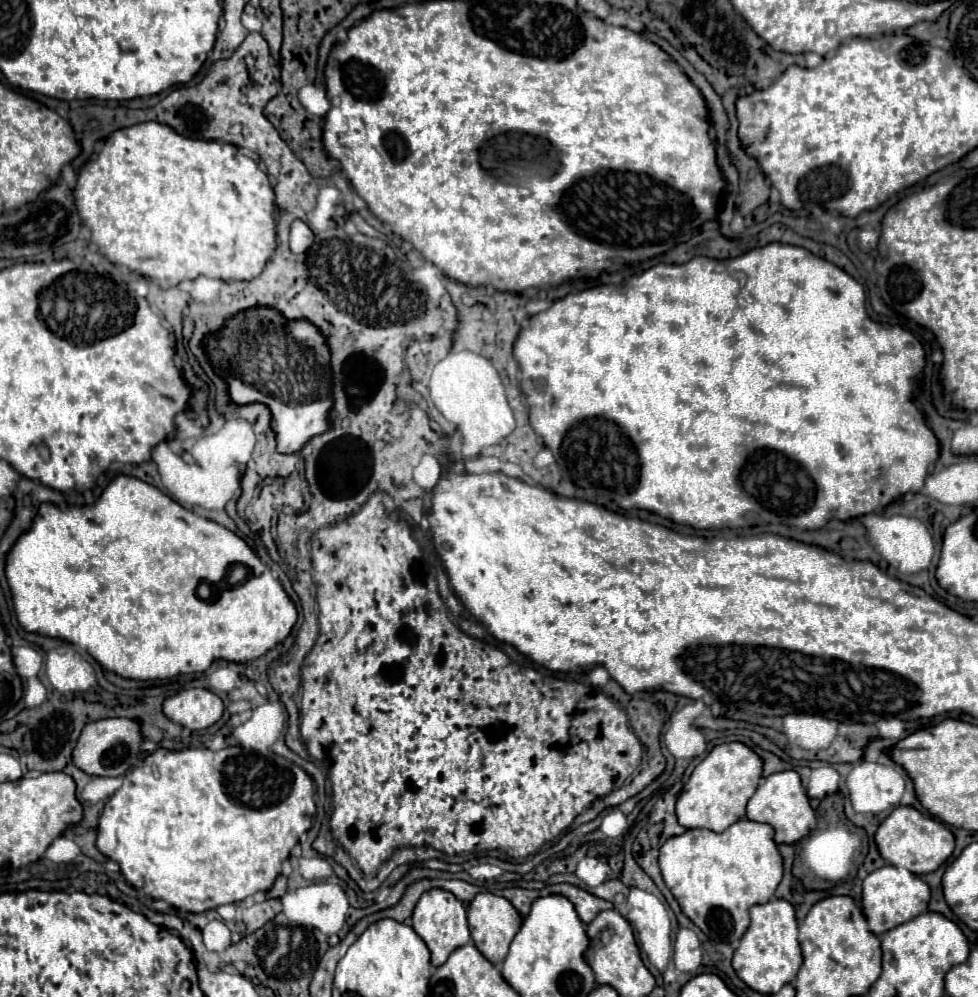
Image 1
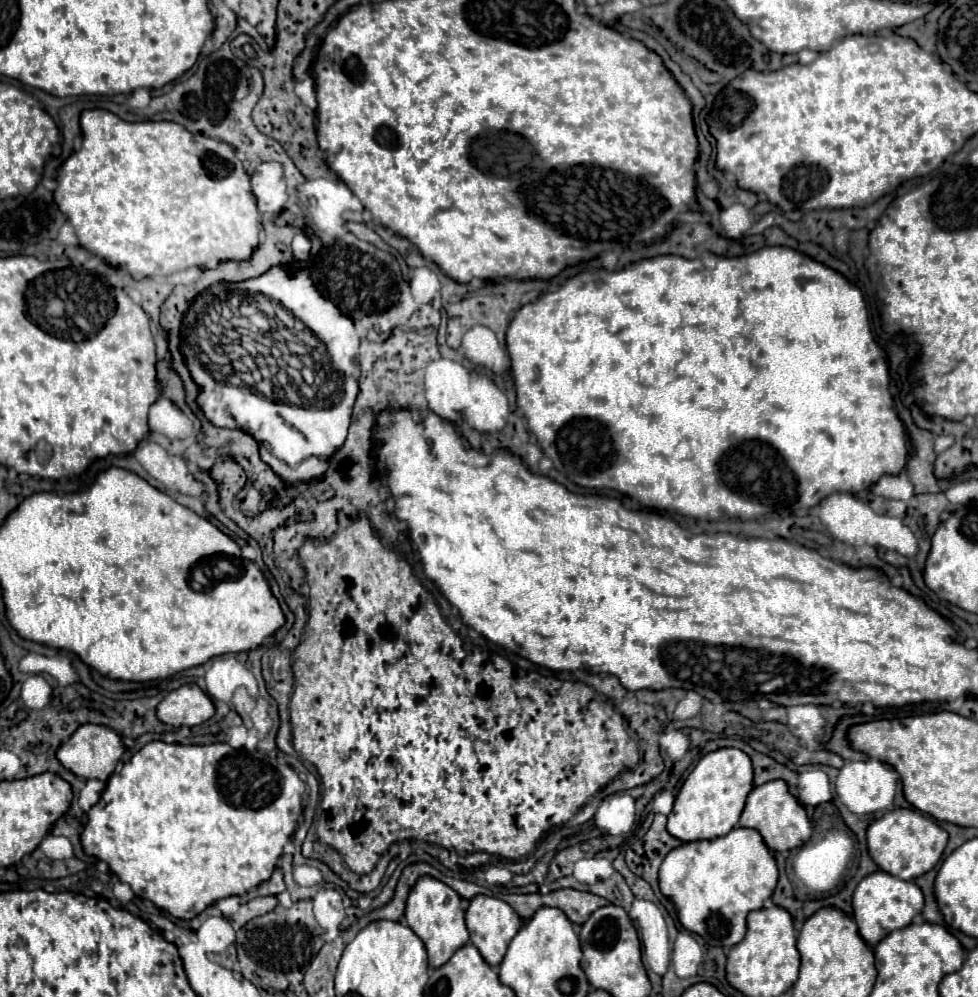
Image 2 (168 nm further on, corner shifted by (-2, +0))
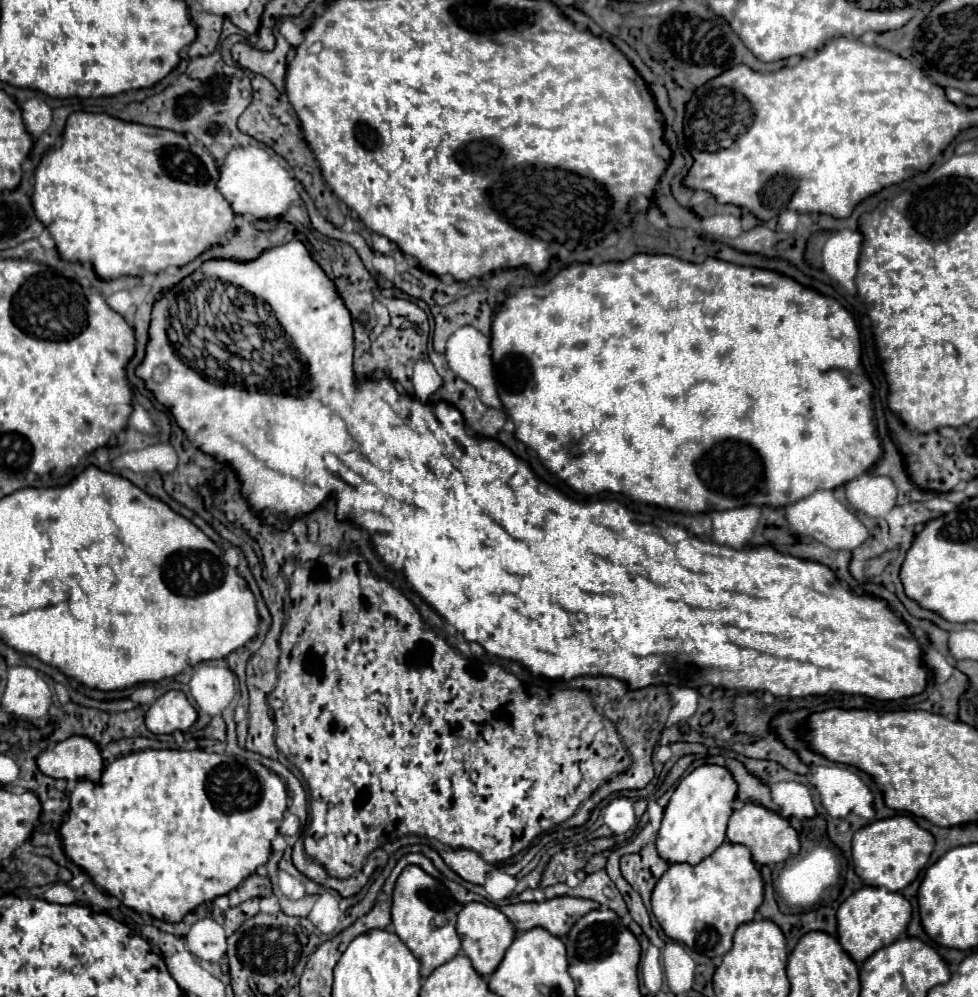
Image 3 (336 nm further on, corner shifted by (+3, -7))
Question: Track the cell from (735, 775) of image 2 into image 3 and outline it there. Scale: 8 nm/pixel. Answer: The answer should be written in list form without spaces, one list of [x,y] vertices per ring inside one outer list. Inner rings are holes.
[[[704,764],[690,772],[674,790],[666,810],[660,832],[656,836],[656,848],[668,862],[698,864],[710,856],[726,838],[726,826],[732,814],[732,806],[738,794],[738,784],[726,766]]]

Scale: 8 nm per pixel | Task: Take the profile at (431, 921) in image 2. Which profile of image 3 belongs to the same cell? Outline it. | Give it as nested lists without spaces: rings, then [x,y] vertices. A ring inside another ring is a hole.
[[[406,866],[398,876],[392,900],[392,924],[400,940],[420,960],[422,980],[460,952],[460,938],[456,934],[456,900],[440,880],[428,876],[418,866]]]

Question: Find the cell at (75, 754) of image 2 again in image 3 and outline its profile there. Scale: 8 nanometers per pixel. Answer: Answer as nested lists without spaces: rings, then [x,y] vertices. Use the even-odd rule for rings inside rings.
[[[70,736],[54,748],[44,750],[38,756],[38,768],[52,778],[64,778],[68,782],[100,780],[104,758],[94,740]]]

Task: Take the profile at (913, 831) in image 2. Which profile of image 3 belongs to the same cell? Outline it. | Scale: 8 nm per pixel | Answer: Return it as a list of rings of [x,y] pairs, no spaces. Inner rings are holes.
[[[892,816],[876,820],[860,828],[852,838],[852,860],[856,874],[866,886],[880,886],[892,892],[900,892],[910,882],[914,882],[920,870],[930,860],[934,850],[934,836],[920,828],[910,816]]]

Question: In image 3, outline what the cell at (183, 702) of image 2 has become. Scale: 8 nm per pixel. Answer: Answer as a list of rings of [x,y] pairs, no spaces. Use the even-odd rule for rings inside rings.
[[[170,690],[158,698],[146,712],[146,726],[154,734],[184,732],[198,720],[198,712],[180,690]]]

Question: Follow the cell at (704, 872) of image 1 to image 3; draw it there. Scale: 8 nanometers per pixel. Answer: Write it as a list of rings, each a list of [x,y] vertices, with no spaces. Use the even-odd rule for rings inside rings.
[[[724,842],[700,864],[670,864],[666,876],[654,886],[652,912],[666,936],[684,942],[692,950],[714,958],[732,948],[736,928],[750,922],[764,898],[764,882],[752,860],[750,848]]]

